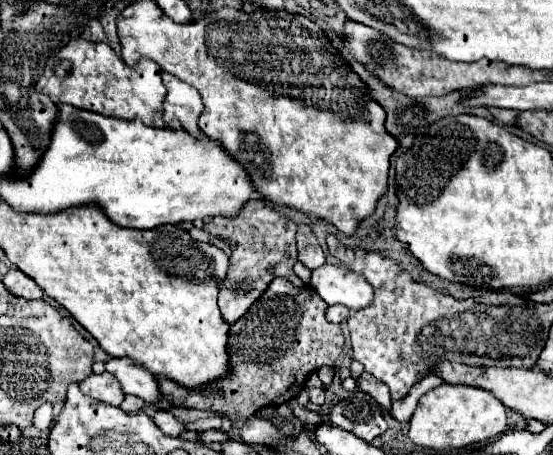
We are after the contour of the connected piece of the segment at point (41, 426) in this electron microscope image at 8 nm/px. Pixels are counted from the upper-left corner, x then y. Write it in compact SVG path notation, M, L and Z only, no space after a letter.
M41 405L39 411L35 411L35 421L33 425L39 431L49 431L53 425L53 405Z

